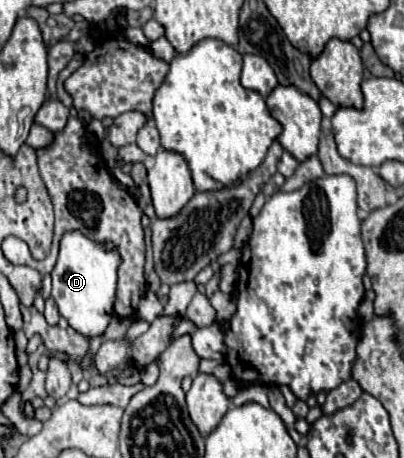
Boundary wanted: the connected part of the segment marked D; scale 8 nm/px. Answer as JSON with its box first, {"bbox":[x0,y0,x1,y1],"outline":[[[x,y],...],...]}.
{"bbox":[51,229,121,339],"outline":[[[79,229],[63,233],[59,243],[59,257],[51,271],[53,299],[59,313],[69,321],[69,327],[73,327],[85,339],[101,337],[115,315],[113,305],[119,265],[121,257],[117,249],[107,249],[105,243],[91,241],[85,233],[79,233]]]}

